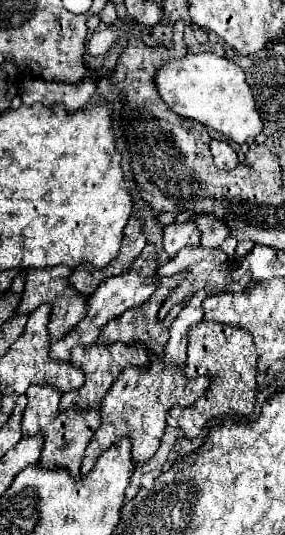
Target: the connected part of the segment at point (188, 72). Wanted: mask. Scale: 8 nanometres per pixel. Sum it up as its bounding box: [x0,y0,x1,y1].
[155,52,263,144]

